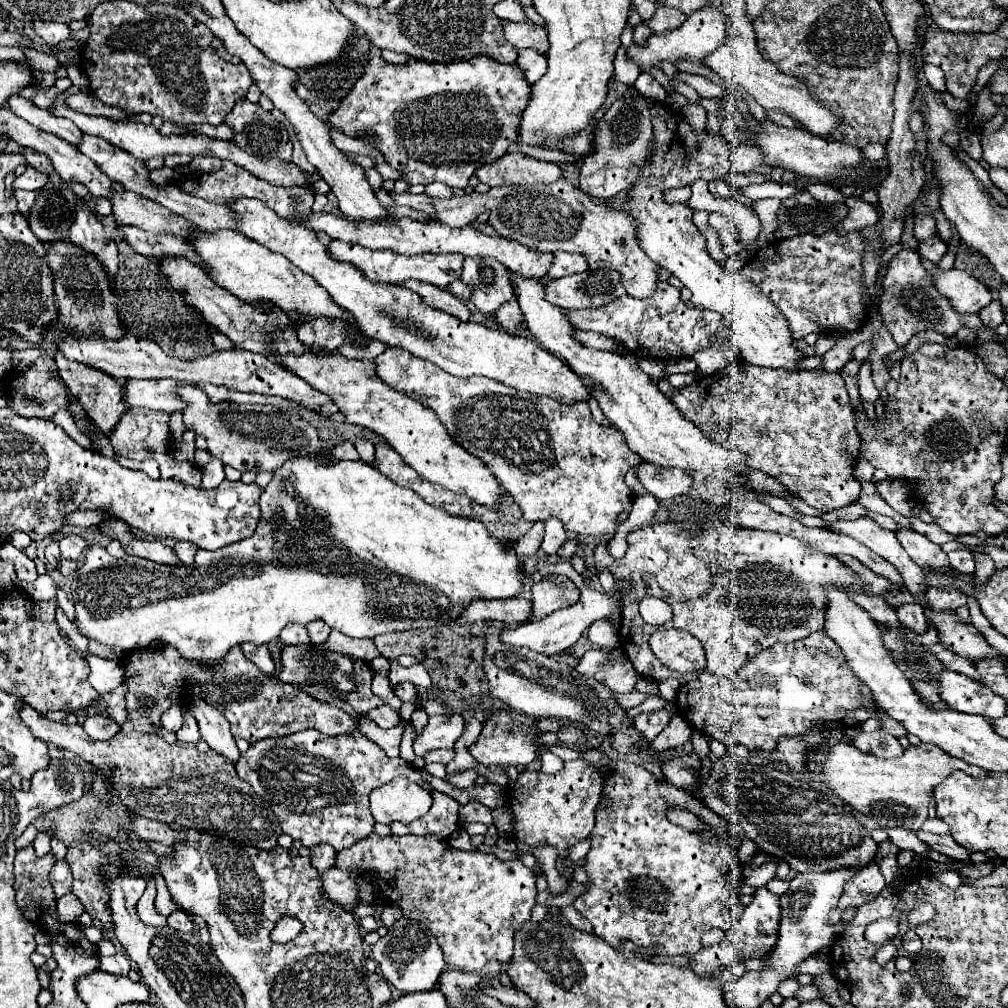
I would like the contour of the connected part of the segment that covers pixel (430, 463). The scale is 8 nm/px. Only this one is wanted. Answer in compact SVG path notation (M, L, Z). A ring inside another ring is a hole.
M308 349L304 355L284 355L280 361L288 365L294 375L308 381L308 385L312 385L316 391L326 393L338 405L346 423L366 427L384 437L386 443L422 477L454 493L462 493L478 505L490 509L498 507L498 497L504 495L504 489L484 461L476 459L476 455L470 455L462 445L458 445L432 409L376 379L376 365L372 361L356 361L338 355L326 357L316 349Z

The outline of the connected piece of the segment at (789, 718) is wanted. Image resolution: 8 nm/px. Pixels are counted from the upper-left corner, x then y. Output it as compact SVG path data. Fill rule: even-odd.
M812 633L808 635L806 639L800 639L800 641L794 641L794 643L776 643L760 653L756 653L756 657L752 657L750 665L742 665L732 677L720 677L720 675L712 675L712 673L700 673L694 681L688 681L688 683L682 683L680 685L680 693L676 693L676 709L678 709L678 715L682 719L686 719L688 723L694 725L694 729L706 733L708 737L716 739L716 741L722 741L726 747L732 747L732 745L744 745L744 747L750 747L750 749L762 749L762 751L772 751L776 749L776 743L782 735L800 735L808 729L830 729L830 727L836 727L840 721L850 721L852 719L852 725L858 725L858 723L864 723L866 719L878 719L878 705L870 693L870 689L852 673L852 669L848 669L848 663L842 655L842 651L838 649L838 645L826 637L824 633Z

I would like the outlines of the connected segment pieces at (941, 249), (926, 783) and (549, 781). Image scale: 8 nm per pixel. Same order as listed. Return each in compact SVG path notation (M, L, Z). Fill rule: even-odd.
M934 235L934 239L922 241L922 243L918 245L918 253L920 253L922 257L930 259L932 263L938 263L938 261L944 257L946 251L948 251L948 247L944 245L944 241L942 241L938 235Z
M840 743L826 749L826 763L822 765L824 783L838 793L856 811L876 819L884 827L904 827L908 831L918 831L928 819L930 797L936 785L944 781L954 771L964 771L970 777L988 777L990 773L978 765L968 765L948 753L938 745L922 743L918 747L908 747L902 757L878 759L858 751L854 745Z
M564 761L564 767L556 775L544 775L540 771L524 771L516 785L508 789L508 809L514 823L514 841L528 847L552 845L560 859L568 857L568 851L594 829L596 805L602 797L602 777L586 761Z

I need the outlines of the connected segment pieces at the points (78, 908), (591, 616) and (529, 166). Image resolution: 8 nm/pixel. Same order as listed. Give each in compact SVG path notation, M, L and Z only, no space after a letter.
M68 893L68 895L60 897L56 901L56 907L58 907L58 919L62 923L74 923L76 917L80 913L84 913L84 905L80 905L80 901L74 897L74 893Z
M560 562L557 564L538 563L538 571L542 575L548 574L560 574L565 575L576 584L580 589L580 601L566 607L566 609L558 609L554 613L550 613L546 619L542 621L528 621L528 623L522 623L522 625L516 625L516 627L502 627L498 637L502 643L506 645L516 645L516 647L528 647L532 651L538 651L538 653L546 653L546 655L558 655L566 649L570 649L578 639L580 635L598 619L608 619L610 613L620 613L622 609L622 603L620 603L620 591L616 589L614 595L606 595L604 591L594 591L583 582L580 574L578 574L568 562Z
M510 151L500 161L492 161L476 169L476 177L480 183L488 187L514 185L514 183L552 183L562 177L562 169L554 163L538 161L534 157L522 155L518 151Z

